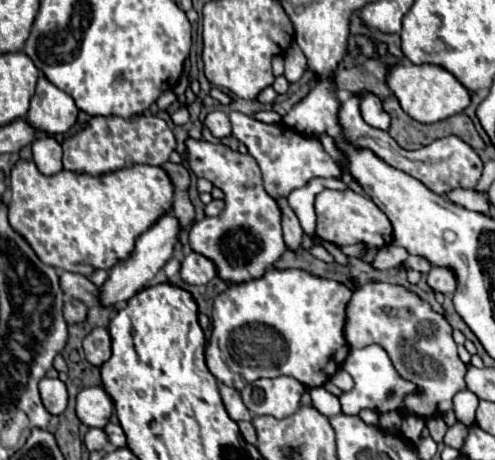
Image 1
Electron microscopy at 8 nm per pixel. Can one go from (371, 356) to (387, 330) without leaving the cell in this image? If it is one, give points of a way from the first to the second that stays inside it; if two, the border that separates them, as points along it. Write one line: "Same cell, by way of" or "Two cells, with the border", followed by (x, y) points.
Two cells, with the border (351, 349), (363, 349), (374, 344), (383, 347), (383, 350), (390, 356), (396, 371), (407, 380)

